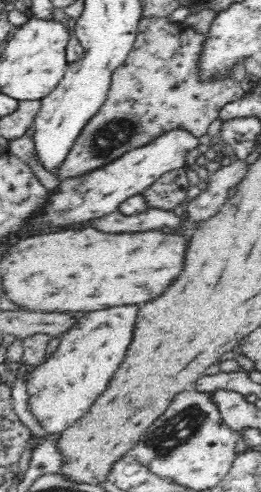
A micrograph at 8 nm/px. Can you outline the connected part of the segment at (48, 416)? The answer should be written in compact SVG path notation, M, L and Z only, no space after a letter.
M120 305L120 307L114 306L112 309L86 312L74 327L60 336L60 344L56 351L25 375L31 414L37 419L44 431L50 434L61 433L68 429L77 419L85 415L97 397L106 390L133 338L139 309L140 305Z

